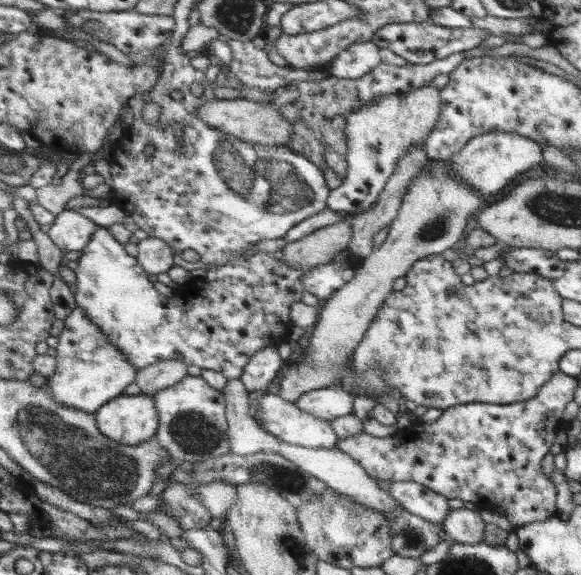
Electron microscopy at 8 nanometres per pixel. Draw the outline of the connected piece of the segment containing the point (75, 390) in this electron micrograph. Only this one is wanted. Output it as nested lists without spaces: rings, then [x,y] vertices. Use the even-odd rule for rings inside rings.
[[[77,306],[76,310],[65,320],[65,328],[60,335],[58,344],[59,367],[54,376],[48,378],[48,383],[53,397],[66,407],[82,409],[88,413],[98,413],[105,404],[118,396],[125,394],[126,389],[137,382],[139,368],[133,365],[133,361],[113,340],[109,339],[110,334],[105,333],[104,328],[100,328],[90,317],[89,312]]]

